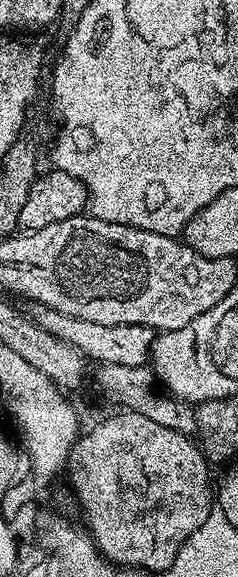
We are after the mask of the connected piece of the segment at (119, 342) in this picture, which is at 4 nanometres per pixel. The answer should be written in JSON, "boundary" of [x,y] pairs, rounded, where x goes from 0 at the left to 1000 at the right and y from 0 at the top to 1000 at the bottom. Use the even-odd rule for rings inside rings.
{"boundary":[[[130,525],[118,546],[210,579],[269,586],[277,593],[319,600],[382,624],[416,629],[487,631],[496,634],[601,634],[634,622],[647,607],[651,570],[622,565],[525,562],[521,565],[420,565],[420,558],[370,558],[357,551],[311,551],[303,544],[269,544],[185,527]]]}

